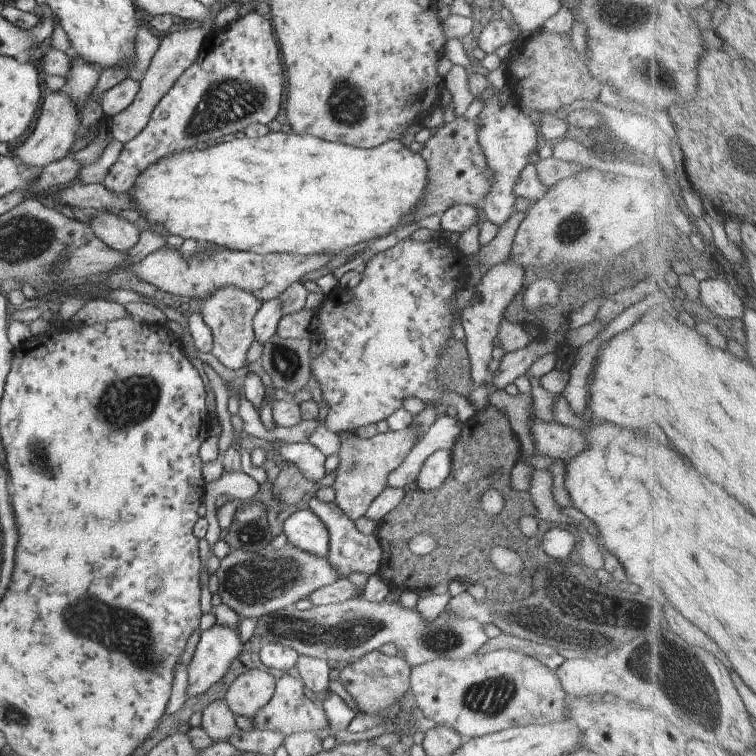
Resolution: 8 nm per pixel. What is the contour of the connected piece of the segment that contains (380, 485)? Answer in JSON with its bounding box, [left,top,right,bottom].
[330,427,415,521]

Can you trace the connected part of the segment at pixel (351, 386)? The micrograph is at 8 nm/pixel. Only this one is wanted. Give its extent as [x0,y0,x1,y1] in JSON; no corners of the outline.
[310,237,466,433]

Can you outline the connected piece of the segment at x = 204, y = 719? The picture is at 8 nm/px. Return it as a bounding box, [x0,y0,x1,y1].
[200,699,236,743]

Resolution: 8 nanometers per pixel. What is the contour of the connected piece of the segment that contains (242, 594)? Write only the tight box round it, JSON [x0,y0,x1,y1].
[216,544,339,619]

